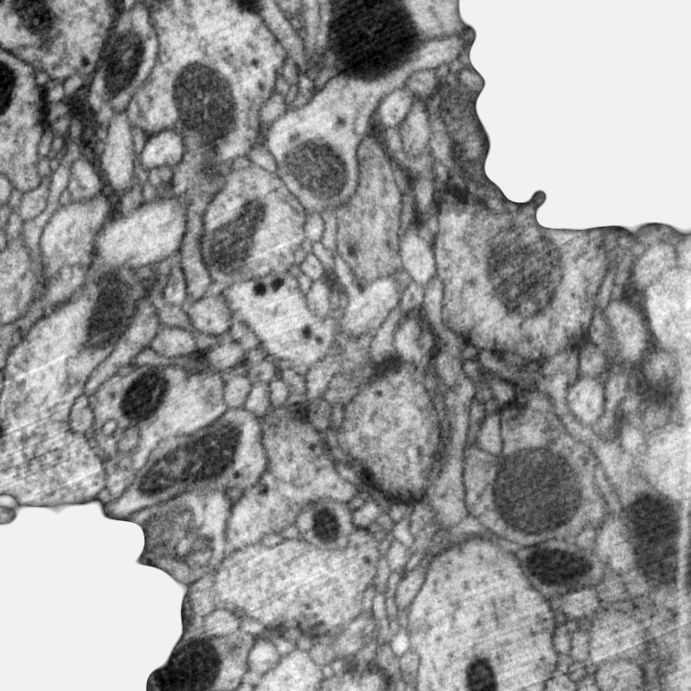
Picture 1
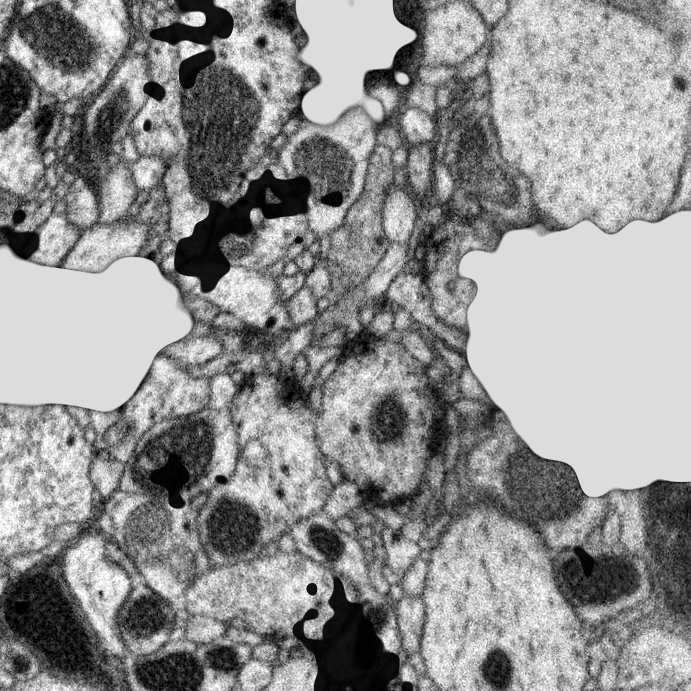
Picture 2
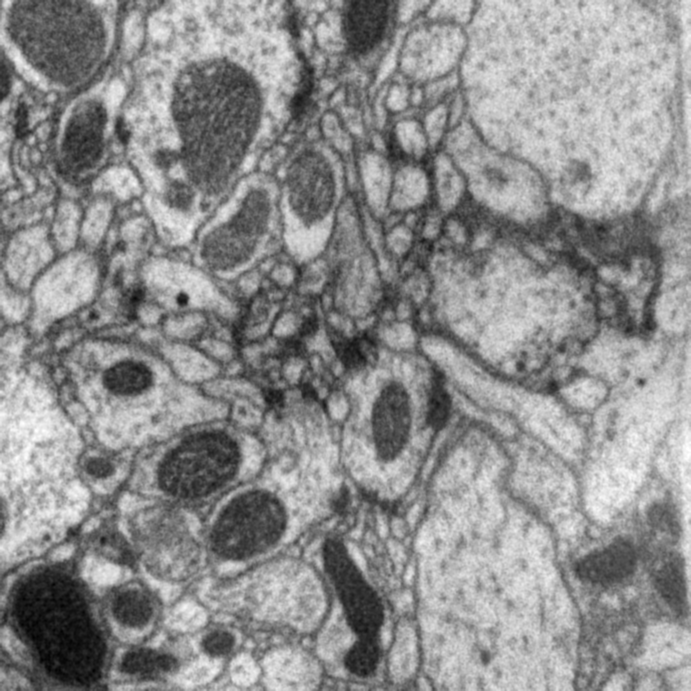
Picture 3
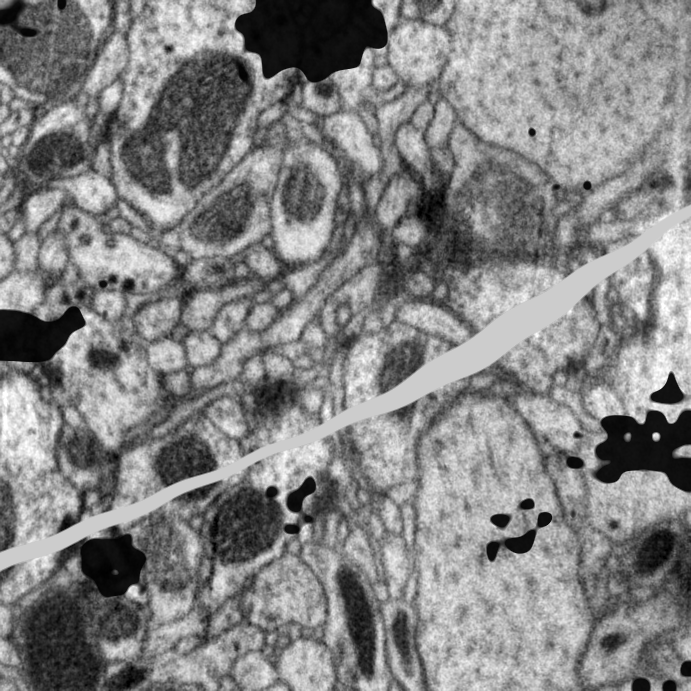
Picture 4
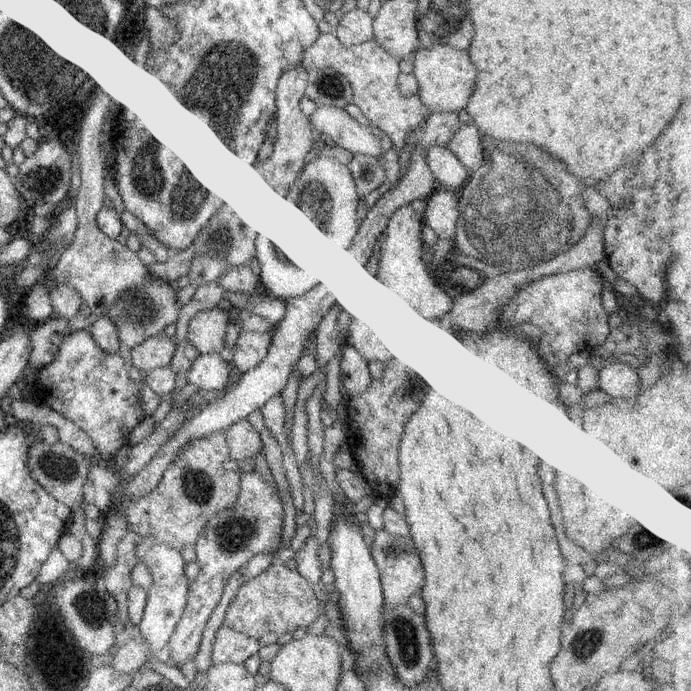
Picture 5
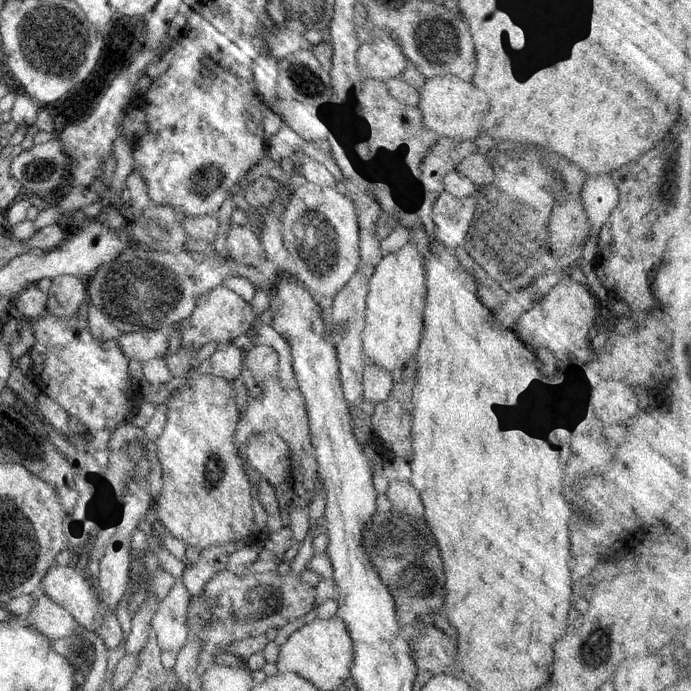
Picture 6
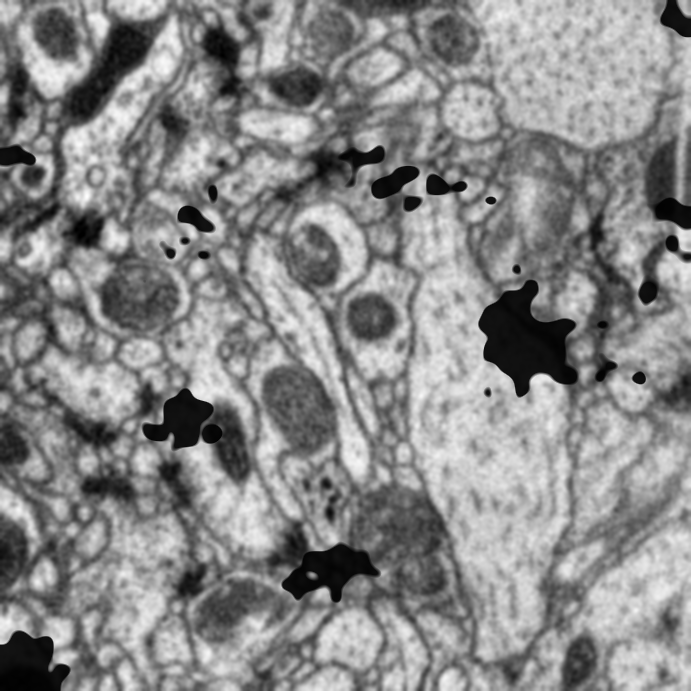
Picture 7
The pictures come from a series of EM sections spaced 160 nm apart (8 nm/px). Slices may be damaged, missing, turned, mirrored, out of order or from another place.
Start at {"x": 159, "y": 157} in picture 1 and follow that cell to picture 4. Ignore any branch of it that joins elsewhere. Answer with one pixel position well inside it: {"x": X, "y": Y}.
{"x": 94, "y": 194}

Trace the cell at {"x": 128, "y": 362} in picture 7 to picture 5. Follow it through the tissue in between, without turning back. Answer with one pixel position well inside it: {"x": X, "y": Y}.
{"x": 156, "y": 353}

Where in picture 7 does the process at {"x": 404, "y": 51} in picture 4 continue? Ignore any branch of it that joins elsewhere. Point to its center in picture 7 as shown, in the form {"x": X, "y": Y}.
{"x": 470, "y": 111}

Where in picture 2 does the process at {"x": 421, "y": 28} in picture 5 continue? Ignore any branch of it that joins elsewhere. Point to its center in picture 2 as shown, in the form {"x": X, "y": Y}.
{"x": 491, "y": 1}

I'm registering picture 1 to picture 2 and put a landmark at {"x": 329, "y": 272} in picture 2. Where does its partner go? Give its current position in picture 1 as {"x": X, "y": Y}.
{"x": 336, "y": 281}

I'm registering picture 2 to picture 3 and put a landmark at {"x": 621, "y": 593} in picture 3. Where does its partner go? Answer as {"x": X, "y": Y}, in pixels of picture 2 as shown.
{"x": 633, "y": 606}

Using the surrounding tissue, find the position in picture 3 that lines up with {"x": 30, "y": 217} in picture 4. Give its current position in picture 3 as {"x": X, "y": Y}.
{"x": 55, "y": 221}

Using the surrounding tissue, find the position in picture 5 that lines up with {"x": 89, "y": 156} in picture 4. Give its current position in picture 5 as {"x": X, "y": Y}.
{"x": 97, "y": 174}

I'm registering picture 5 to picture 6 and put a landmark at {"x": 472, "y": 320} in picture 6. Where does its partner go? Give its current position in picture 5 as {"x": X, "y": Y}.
{"x": 482, "y": 299}

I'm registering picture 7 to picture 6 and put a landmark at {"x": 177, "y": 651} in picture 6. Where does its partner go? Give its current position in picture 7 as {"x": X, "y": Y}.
{"x": 182, "y": 657}

